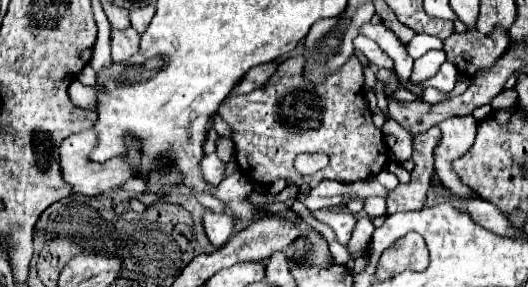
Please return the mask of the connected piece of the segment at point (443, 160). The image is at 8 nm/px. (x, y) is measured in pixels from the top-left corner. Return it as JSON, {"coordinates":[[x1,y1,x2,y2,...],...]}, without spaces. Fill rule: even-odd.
{"coordinates":[[455,116,449,120,443,120,437,124,441,130,441,140,435,146,435,174,437,178,453,192,467,198,467,194,477,196,473,190,459,182,459,176,455,176,451,162,461,158,471,146,477,130,477,120,473,116]]}

